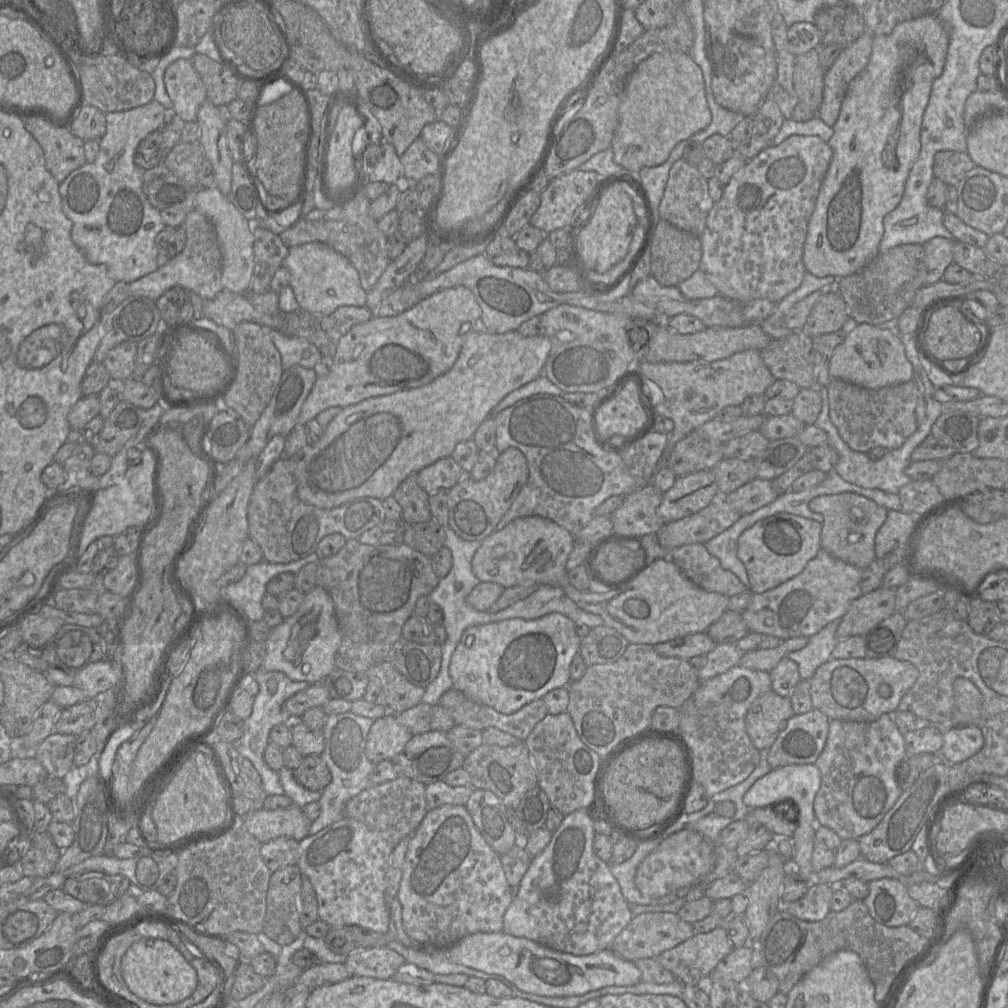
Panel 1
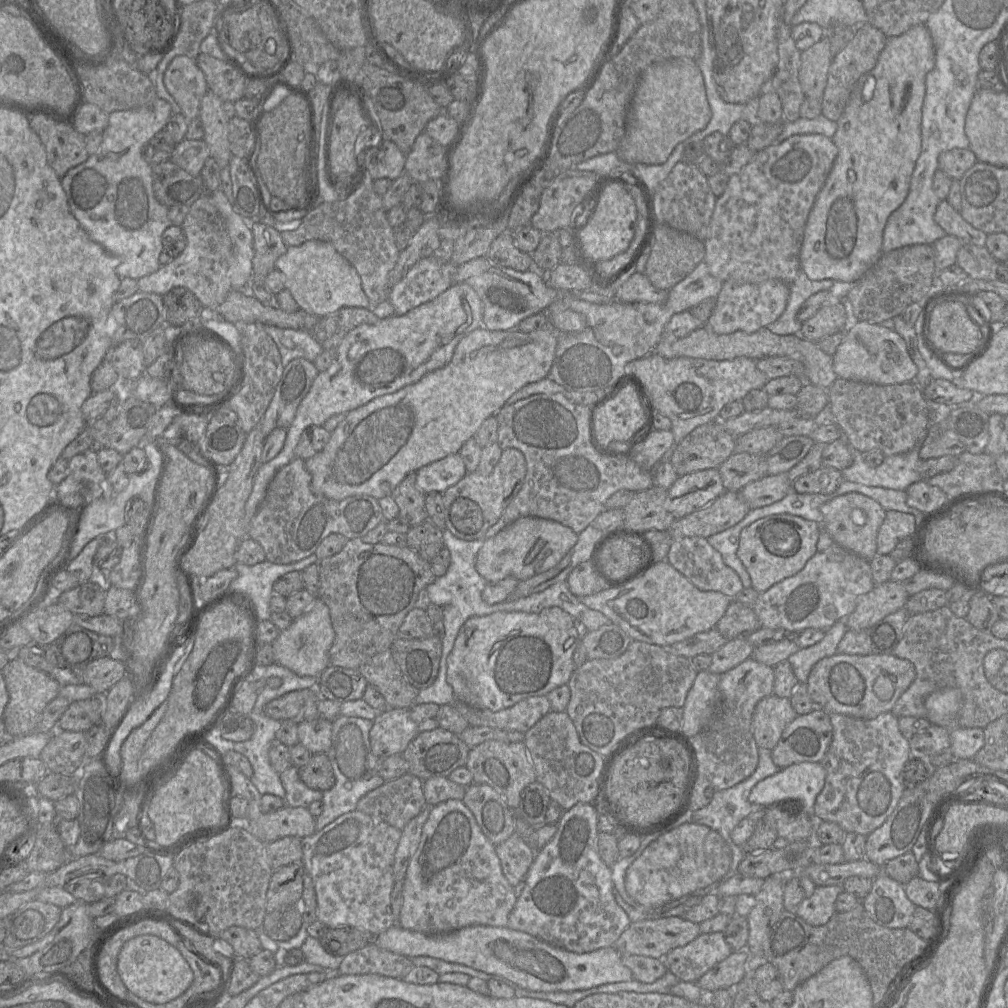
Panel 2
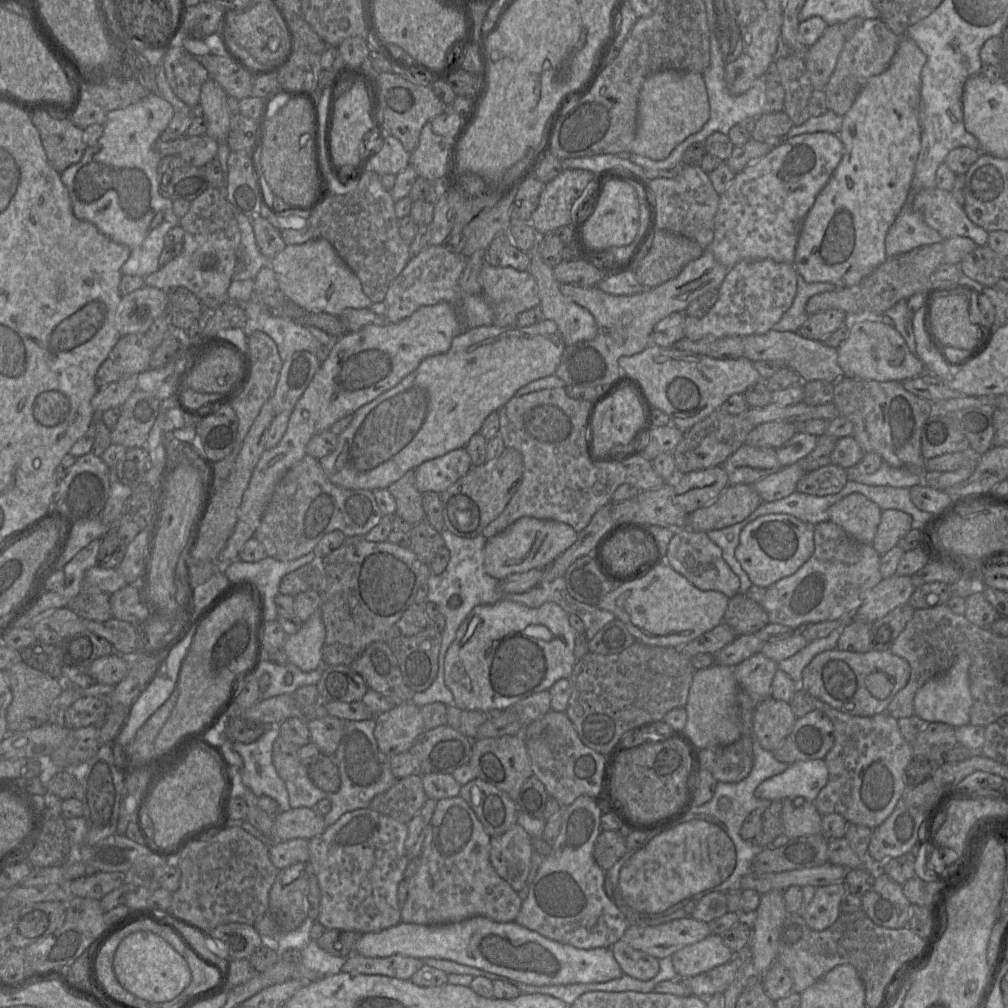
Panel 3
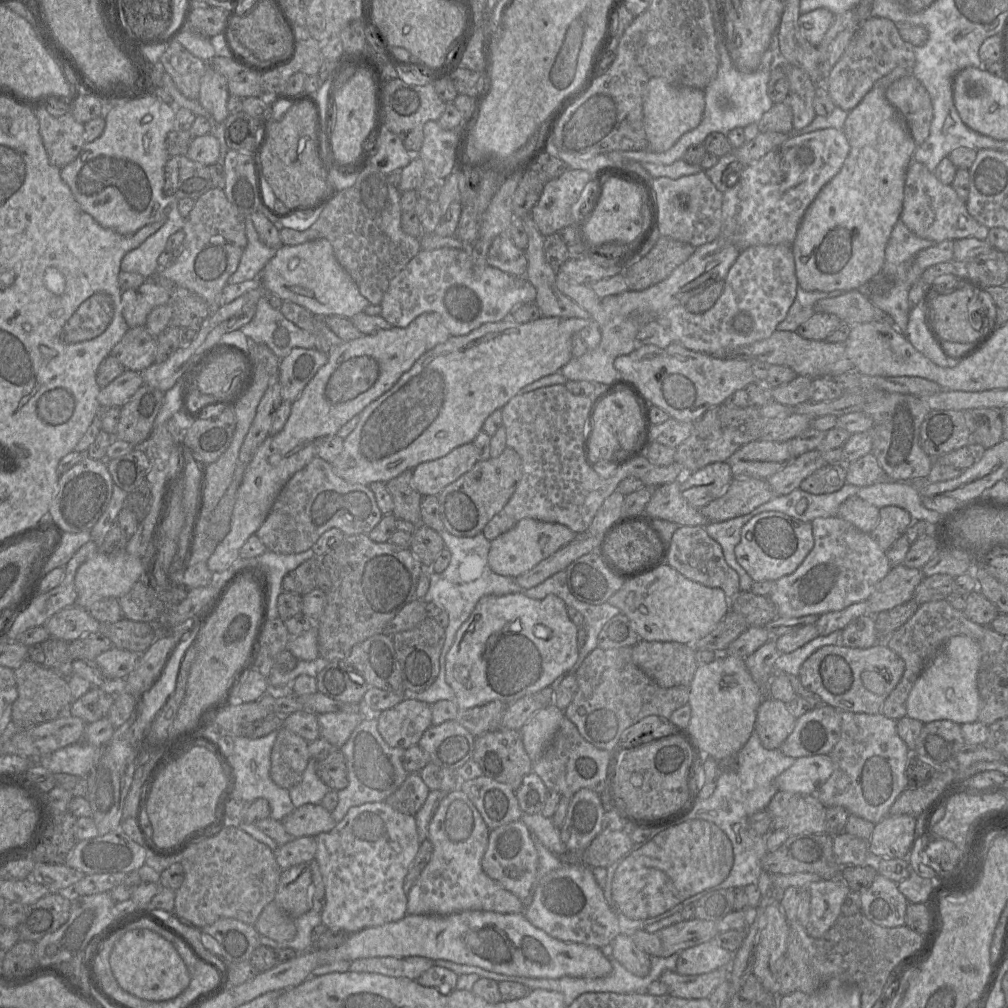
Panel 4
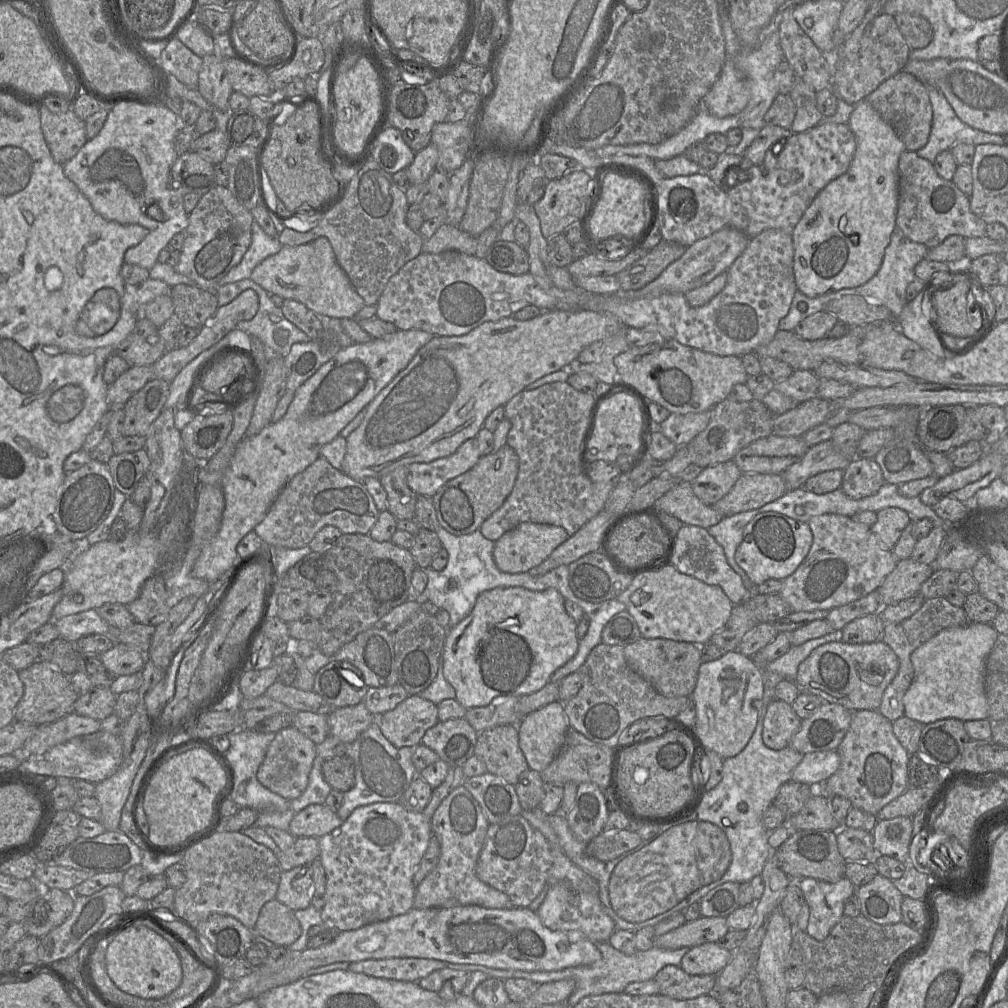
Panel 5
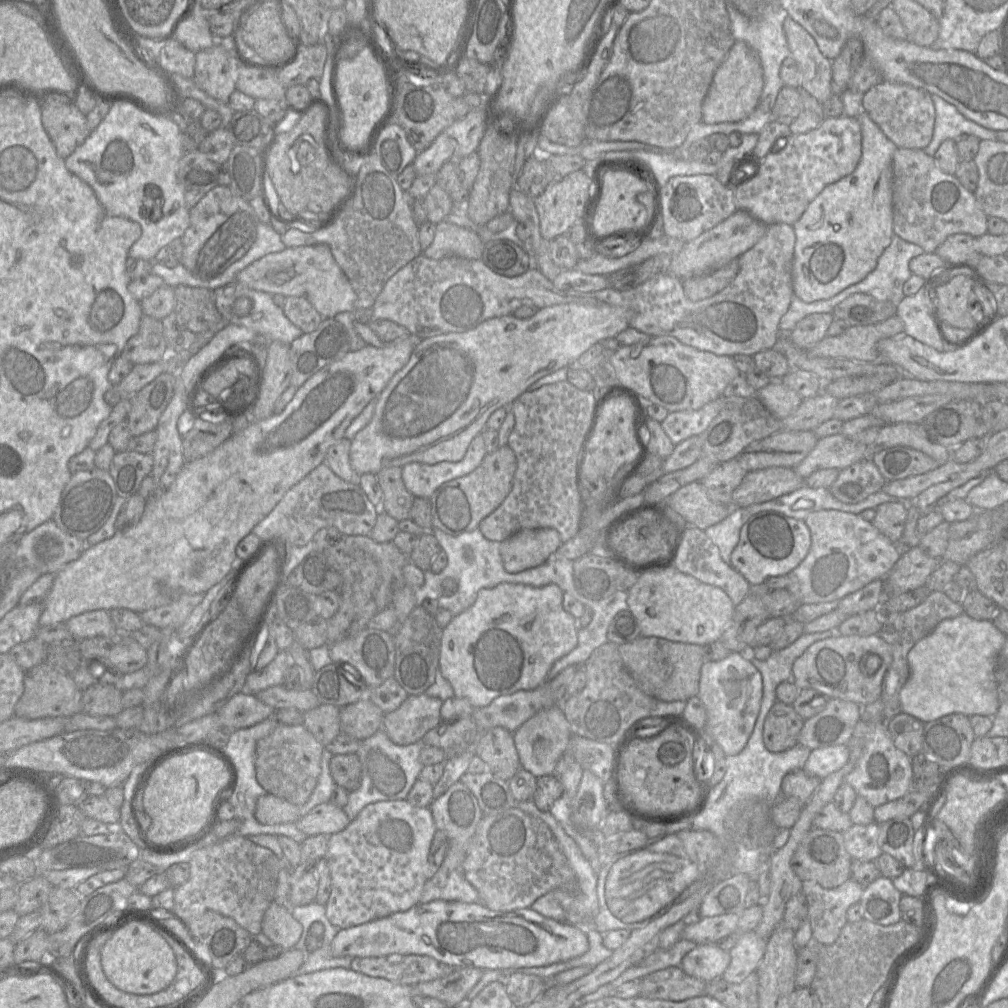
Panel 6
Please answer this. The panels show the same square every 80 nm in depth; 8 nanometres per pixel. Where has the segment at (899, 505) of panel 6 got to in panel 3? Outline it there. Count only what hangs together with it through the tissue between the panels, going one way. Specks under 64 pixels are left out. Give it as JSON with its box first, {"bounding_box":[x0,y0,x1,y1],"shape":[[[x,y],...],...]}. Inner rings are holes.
{"bounding_box":[872,509,913,555],"shape":[[[896,509],[882,510],[872,546],[880,555],[885,554],[912,529],[912,524],[913,518],[908,513]]]}

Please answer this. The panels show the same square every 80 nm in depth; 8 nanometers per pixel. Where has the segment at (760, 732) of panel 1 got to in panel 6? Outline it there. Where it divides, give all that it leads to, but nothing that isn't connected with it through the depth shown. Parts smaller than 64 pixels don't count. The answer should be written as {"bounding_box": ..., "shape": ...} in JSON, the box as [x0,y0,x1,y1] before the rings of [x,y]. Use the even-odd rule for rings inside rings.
{"bounding_box":[763,701,804,753],"shape":[[[776,701],[769,709],[763,727],[765,747],[774,753],[785,751],[798,744],[804,720],[792,705]]]}

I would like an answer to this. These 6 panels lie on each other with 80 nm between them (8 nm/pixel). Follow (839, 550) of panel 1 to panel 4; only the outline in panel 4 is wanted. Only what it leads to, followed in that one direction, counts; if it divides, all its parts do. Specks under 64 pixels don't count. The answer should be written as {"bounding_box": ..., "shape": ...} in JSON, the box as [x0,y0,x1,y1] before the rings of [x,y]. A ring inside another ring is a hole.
{"bounding_box":[837,496,879,533],"shape":[[[852,496],[840,505],[837,516],[860,531],[870,533],[879,522],[879,509],[858,496]]]}

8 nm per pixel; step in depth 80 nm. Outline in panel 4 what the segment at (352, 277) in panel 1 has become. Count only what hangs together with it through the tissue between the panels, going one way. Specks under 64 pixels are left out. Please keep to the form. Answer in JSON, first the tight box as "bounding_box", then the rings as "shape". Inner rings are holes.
{"bounding_box":[257,238,370,319],"shape":[[[325,238],[298,245],[282,244],[257,279],[265,292],[274,293],[283,301],[296,303],[315,316],[335,315],[351,319],[370,305],[352,277],[338,263],[332,245]]]}

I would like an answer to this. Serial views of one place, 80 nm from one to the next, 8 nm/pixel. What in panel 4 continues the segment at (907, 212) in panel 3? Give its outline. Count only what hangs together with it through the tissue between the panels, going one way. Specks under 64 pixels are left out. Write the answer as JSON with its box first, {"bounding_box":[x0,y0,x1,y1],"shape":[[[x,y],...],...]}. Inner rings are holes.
{"bounding_box":[885,219,936,265],"shape":[[[899,219],[885,249],[885,263],[895,265],[908,263],[920,251],[936,244],[933,240],[916,235]]]}

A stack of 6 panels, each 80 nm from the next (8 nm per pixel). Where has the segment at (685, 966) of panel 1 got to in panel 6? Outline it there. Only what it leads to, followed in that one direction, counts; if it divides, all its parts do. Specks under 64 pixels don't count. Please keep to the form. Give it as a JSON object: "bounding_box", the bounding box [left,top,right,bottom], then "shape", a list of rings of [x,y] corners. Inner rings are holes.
{"bounding_box":[682,943,731,983],"shape":[[[713,943],[697,945],[682,959],[683,971],[697,979],[709,983],[721,978],[731,962],[729,951],[725,951]]]}

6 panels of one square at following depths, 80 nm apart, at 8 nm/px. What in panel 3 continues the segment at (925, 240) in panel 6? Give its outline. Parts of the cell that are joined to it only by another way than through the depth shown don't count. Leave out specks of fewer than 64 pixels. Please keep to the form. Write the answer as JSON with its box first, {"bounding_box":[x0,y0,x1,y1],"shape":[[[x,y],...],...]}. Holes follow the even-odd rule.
{"bounding_box":[910,187,989,246],"shape":[[[936,187],[914,193],[911,188],[910,203],[922,214],[927,225],[938,231],[944,240],[968,237],[978,246],[988,244],[989,232],[969,219],[964,206],[951,191]]]}

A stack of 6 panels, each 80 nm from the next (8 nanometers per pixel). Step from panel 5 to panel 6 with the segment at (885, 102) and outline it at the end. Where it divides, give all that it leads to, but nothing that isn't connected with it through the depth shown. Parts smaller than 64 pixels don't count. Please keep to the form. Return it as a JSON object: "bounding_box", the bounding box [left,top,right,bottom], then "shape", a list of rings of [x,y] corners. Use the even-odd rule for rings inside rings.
{"bounding_box":[863,81,935,149],"shape":[[[881,81],[864,93],[863,111],[880,127],[898,147],[924,149],[932,140],[935,125],[935,108],[931,94],[907,84]]]}

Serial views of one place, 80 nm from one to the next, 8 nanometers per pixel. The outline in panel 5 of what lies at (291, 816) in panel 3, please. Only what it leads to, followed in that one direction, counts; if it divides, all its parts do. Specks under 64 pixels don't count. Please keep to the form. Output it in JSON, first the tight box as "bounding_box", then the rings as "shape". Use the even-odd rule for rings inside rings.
{"bounding_box":[289,804,341,838],"shape":[[[311,804],[297,812],[289,825],[294,837],[320,838],[341,826],[337,811],[326,804]]]}

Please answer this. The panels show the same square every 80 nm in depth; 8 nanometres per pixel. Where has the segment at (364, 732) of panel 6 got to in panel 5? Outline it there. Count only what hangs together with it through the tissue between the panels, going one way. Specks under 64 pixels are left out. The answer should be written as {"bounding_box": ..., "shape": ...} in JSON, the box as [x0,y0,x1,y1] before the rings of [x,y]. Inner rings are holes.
{"bounding_box":[327,702,375,744],"shape":[[[364,702],[353,706],[337,707],[327,715],[330,735],[351,744],[375,720],[375,717]]]}

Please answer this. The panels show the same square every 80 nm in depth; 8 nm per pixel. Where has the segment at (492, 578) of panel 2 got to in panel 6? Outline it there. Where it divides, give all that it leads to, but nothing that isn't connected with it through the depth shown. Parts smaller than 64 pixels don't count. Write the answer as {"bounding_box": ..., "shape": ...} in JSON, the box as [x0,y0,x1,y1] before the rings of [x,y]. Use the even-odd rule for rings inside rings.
{"bounding_box":[500,528,561,573],"shape":[[[552,528],[523,529],[510,536],[500,544],[503,566],[509,573],[519,573],[537,567],[546,562],[561,546],[559,532]]]}

